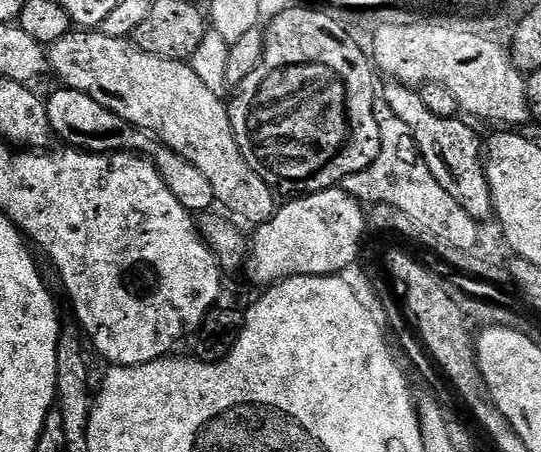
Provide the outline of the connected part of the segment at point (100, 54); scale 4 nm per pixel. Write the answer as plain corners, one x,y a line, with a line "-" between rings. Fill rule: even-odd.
102,31
66,33
64,37
49,46
47,60
50,72
52,74
55,72
63,80
60,82
66,88
87,93
89,99
97,99
101,107
109,107
113,115
121,115
121,119
136,125
138,129
144,129
162,145
177,151
177,155
189,159
189,163
193,163
193,167
197,167
201,175
209,179
216,202
220,206
223,204
228,209
226,210
228,214
236,213
237,216
252,221
252,226
255,227
264,225
275,214
276,190
267,185
265,179
261,179
261,175
257,175
257,171
249,167
249,163
245,163
245,155
241,155
241,147
237,147
237,139
231,126
228,102
220,94
209,91
209,87
205,87
205,83
197,79
188,62
149,55
141,51
141,47
137,47
134,40
126,37
111,38

